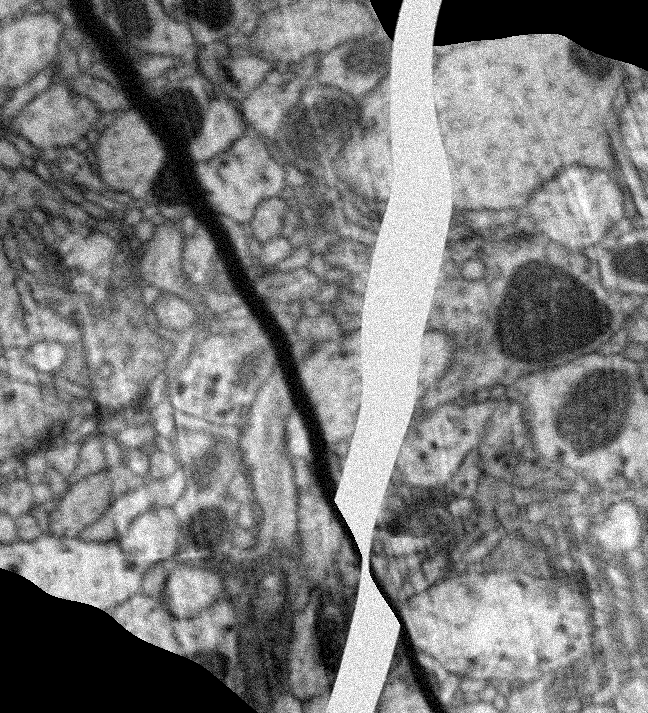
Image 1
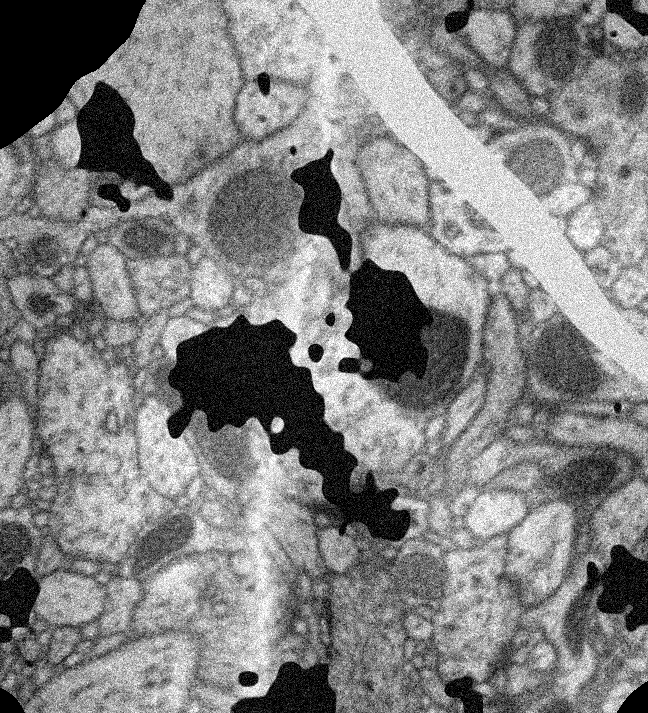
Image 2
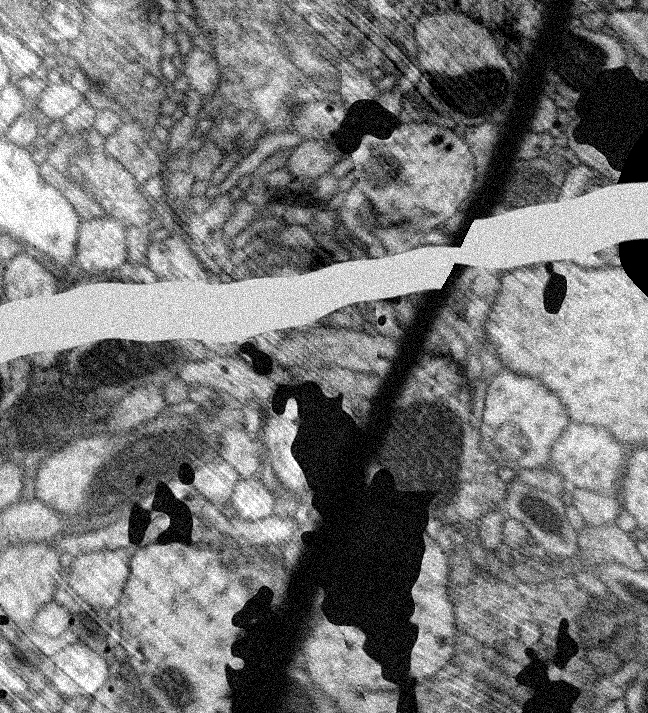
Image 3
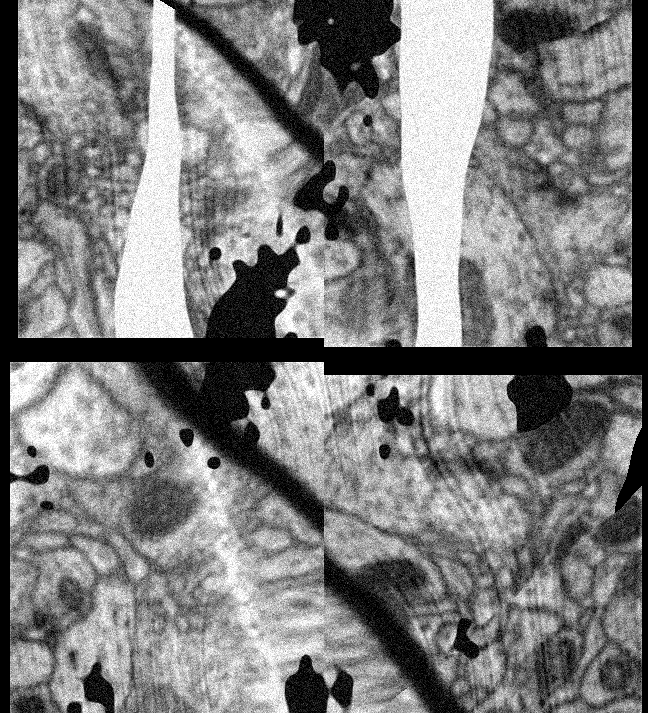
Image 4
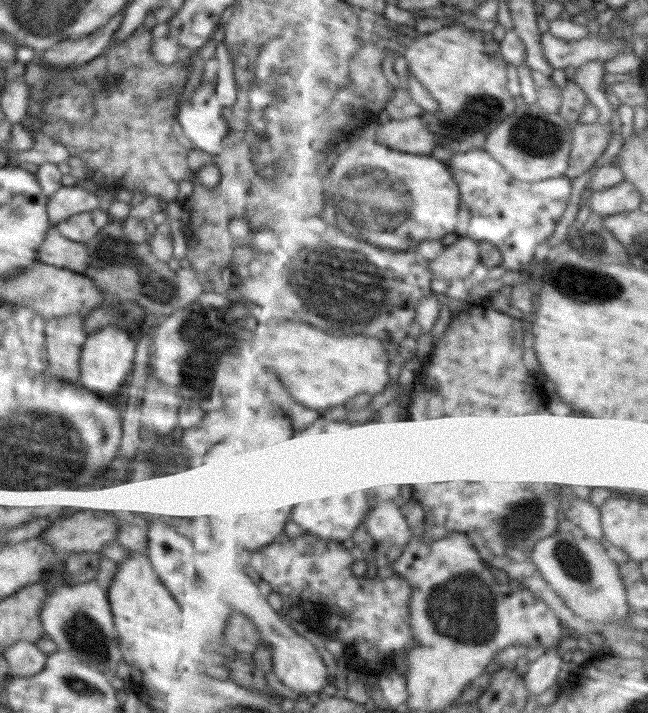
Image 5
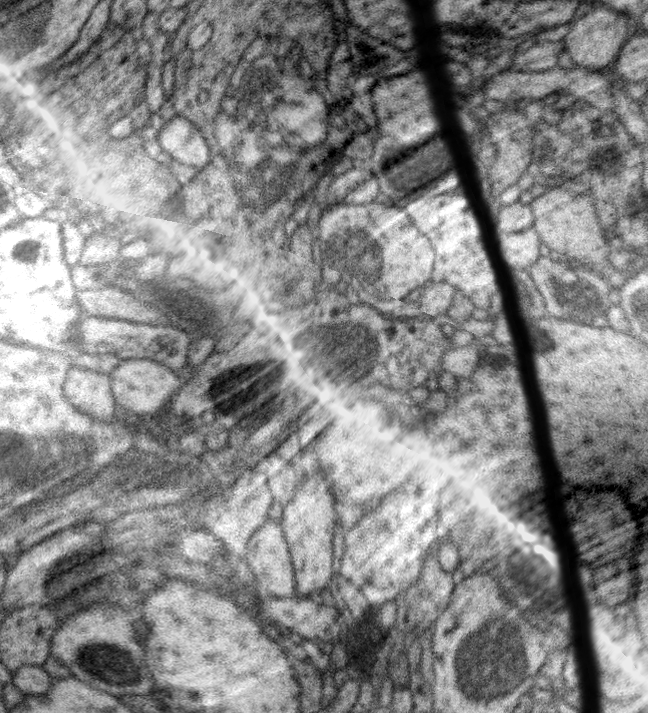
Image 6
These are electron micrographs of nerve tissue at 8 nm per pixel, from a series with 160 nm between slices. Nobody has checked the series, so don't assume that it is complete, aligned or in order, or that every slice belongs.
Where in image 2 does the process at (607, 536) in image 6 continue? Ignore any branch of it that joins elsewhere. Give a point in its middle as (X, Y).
(261, 106)

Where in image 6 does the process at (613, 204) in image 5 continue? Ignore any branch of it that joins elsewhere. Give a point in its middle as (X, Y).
(520, 251)

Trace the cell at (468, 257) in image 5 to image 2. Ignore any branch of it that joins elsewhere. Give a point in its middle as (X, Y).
(211, 288)

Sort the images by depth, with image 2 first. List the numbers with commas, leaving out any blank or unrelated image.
2, 4, 3, 1, 6, 5

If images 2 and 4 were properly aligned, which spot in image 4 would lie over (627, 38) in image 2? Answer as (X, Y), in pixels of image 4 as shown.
(616, 277)

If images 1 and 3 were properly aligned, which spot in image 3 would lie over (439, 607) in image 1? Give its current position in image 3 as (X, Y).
(172, 559)

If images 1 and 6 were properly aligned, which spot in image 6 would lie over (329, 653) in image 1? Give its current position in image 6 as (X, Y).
(87, 581)

